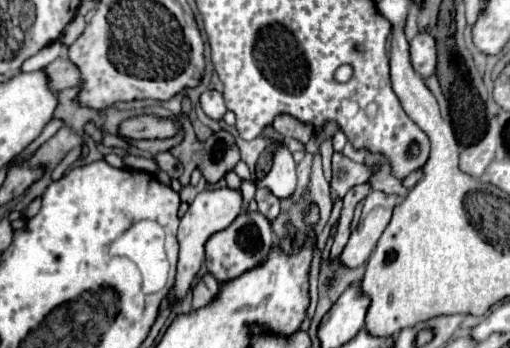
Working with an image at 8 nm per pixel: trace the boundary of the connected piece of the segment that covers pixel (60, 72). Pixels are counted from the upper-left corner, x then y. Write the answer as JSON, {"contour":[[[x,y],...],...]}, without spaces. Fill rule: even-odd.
{"contour":[[[62,53],[56,61],[52,61],[50,65],[44,67],[50,87],[56,91],[68,89],[68,87],[78,87],[82,83],[80,79],[80,69],[68,59],[66,53]]]}

